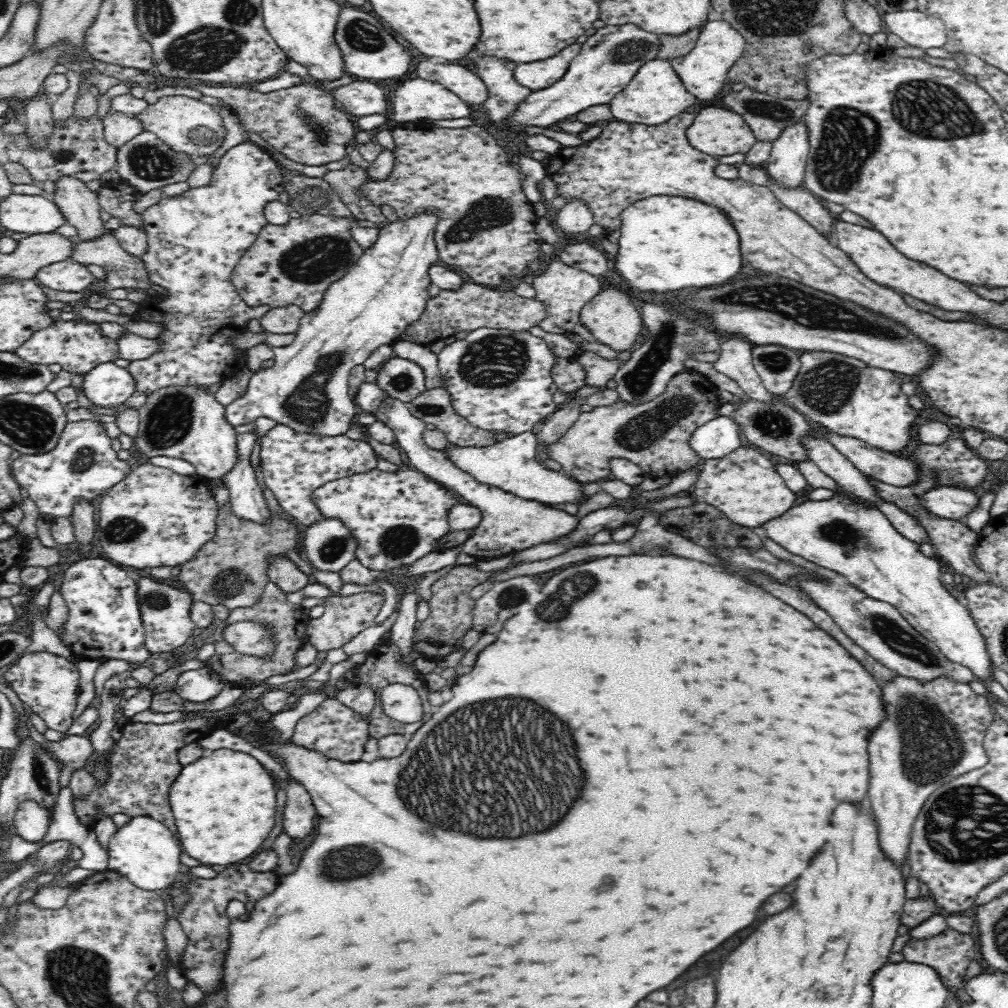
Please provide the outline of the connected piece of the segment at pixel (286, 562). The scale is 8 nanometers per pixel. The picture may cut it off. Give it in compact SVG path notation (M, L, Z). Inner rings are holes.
M286 555L274 556L268 560L267 576L286 593L298 592L310 584L308 575L300 571Z

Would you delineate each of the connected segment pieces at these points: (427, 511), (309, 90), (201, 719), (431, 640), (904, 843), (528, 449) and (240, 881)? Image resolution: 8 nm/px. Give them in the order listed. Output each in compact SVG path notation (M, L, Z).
M410 467L397 472L382 472L374 468L343 479L331 480L312 493L312 502L320 509L323 518L339 518L351 530L357 542L355 558L362 566L370 570L386 571L411 565L434 551L444 534L450 532L448 510L460 501L454 491Z
M310 81L302 83L300 86L291 86L274 92L261 93L245 86L207 86L202 84L192 84L192 88L200 91L202 95L212 96L222 100L226 106L236 114L244 130L256 132L264 140L267 140L278 152L290 158L294 162L306 164L306 166L322 166L328 162L336 162L346 157L345 144L349 144L355 138L358 128L352 124L350 114L342 110L336 103L335 98L328 90L314 86Z
M253 685L245 688L243 695L232 705L232 710L222 714L210 714L210 717L196 715L194 711L186 718L167 724L154 724L126 721L119 730L122 737L116 741L109 754L109 777L105 783L96 781L93 791L84 800L74 800L74 811L82 825L95 826L101 815L112 817L115 814L126 814L130 817L150 816L165 824L171 831L176 832L174 816L168 804L168 790L176 776L182 770L178 762L178 750L184 745L199 741L212 731L225 728L225 722L230 721L232 714L247 712L253 708L261 696L274 687L270 685Z
M455 565L450 572L440 577L431 586L429 615L415 630L413 650L424 658L437 662L462 644L462 637L473 628L473 608L476 601L469 596L470 590L477 584L494 576L494 572L484 572L470 565Z
M896 675L895 679L882 684L884 708L888 712L880 728L868 738L870 754L870 808L878 822L880 847L889 860L903 866L909 856L914 821L918 818L924 802L937 788L954 780L965 772L988 764L983 740L988 727L995 721L986 696L976 694L968 683L960 683L952 677L938 677L930 682Z
M528 430L490 446L456 447L448 443L442 451L452 461L454 467L470 474L480 484L491 484L524 500L537 500L555 507L582 500L584 498L583 483L564 474L558 468L550 470L548 465L542 466L536 460L536 448L538 448L537 435Z
M234 864L228 866L224 872L214 878L197 878L188 882L185 887L190 893L190 899L186 902L182 910L174 916L188 936L188 944L184 949L182 960L178 967L183 976L193 982L206 993L213 993L222 984L224 957L232 934L229 931L230 916L226 913L226 906L232 899L240 900L246 907L246 913L239 916L241 921L245 921L255 907L255 904L270 894L278 884L279 875L274 872L253 872L246 864Z

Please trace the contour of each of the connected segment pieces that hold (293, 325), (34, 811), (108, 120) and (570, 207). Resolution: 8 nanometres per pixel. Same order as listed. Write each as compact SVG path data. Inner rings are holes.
M288 304L265 312L259 321L266 333L295 334L304 314L297 304Z
M26 800L18 805L14 816L16 835L27 842L42 842L49 830L52 816L34 800Z
M110 110L103 120L103 129L104 139L118 150L126 141L144 131L144 126L135 115Z
M579 198L568 200L557 212L556 224L566 234L586 232L594 223L592 211Z

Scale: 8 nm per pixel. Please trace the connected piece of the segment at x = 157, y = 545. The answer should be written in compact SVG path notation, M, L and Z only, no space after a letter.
M144 464L133 467L118 484L109 488L100 498L98 506L98 530L96 536L106 558L121 566L134 568L154 568L154 566L182 565L196 556L212 536L216 536L216 518L219 507L214 499L214 493L208 484L209 479L196 473L194 476L182 476L168 468L154 464Z

